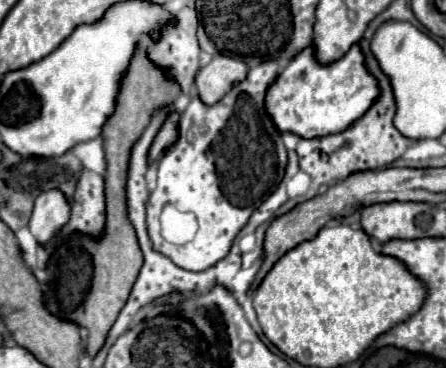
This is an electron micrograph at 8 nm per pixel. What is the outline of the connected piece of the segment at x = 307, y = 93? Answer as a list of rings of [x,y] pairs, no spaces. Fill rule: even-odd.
[[[355,44],[343,58],[321,64],[309,46],[299,52],[267,90],[265,106],[281,132],[295,132],[303,138],[319,138],[347,130],[379,98],[379,82],[365,66],[365,56]]]

